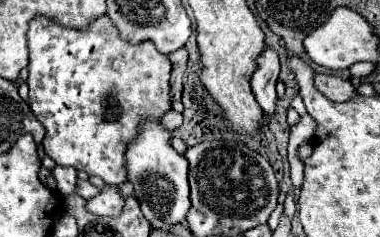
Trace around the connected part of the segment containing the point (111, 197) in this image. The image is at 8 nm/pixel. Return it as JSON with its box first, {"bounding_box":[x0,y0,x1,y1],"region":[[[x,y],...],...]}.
{"bounding_box":[87,186,123,216],"region":[[[107,186],[101,194],[87,200],[87,210],[95,216],[115,216],[119,210],[123,210],[123,198],[117,188]]]}

